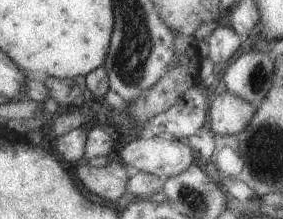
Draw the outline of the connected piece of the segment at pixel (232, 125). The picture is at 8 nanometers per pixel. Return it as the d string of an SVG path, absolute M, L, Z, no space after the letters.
M219 88L208 106L208 127L216 135L236 134L246 128L255 108L246 100Z

